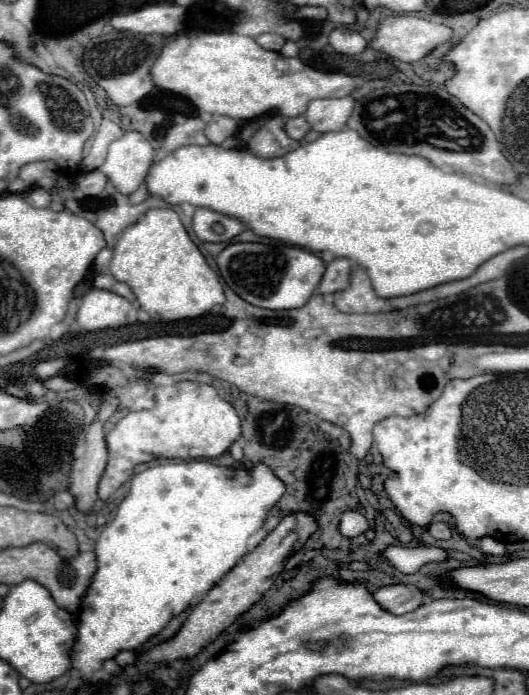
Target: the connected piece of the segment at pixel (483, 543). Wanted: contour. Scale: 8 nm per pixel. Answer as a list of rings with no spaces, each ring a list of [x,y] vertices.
[[[489,536],[480,539],[480,548],[486,554],[495,556],[502,556],[507,553],[506,545],[504,543]]]

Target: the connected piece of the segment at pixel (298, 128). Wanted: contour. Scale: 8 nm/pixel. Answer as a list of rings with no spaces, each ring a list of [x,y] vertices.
[[[293,117],[293,119],[287,119],[287,125],[285,125],[285,131],[291,139],[295,141],[301,141],[305,137],[305,133],[309,131],[309,123],[305,121],[305,117]]]

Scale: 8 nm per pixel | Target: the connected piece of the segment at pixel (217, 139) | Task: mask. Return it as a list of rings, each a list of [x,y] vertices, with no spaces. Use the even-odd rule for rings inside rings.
[[[213,115],[211,121],[207,123],[205,127],[205,135],[211,143],[215,145],[221,145],[227,137],[233,137],[237,135],[239,131],[239,123],[235,119],[229,119],[229,117],[223,117],[223,115]]]

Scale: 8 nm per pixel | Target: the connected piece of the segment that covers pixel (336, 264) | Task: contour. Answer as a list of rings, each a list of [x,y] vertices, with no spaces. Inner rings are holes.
[[[333,259],[327,269],[325,275],[319,283],[319,293],[337,293],[349,287],[349,273],[351,273],[351,265],[349,259]]]

